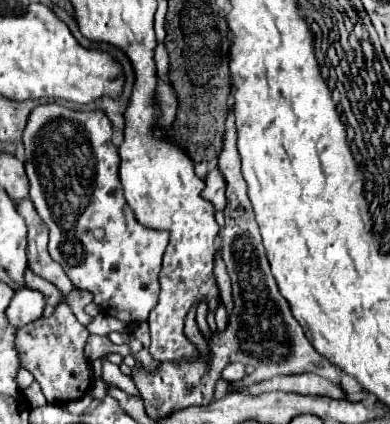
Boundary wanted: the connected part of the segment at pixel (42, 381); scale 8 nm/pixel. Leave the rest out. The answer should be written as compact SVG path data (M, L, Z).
M58 304L48 318L38 318L16 332L16 348L20 366L34 374L48 404L66 404L80 400L90 390L90 364L84 358L84 344L88 338L88 328L82 326L68 304Z

